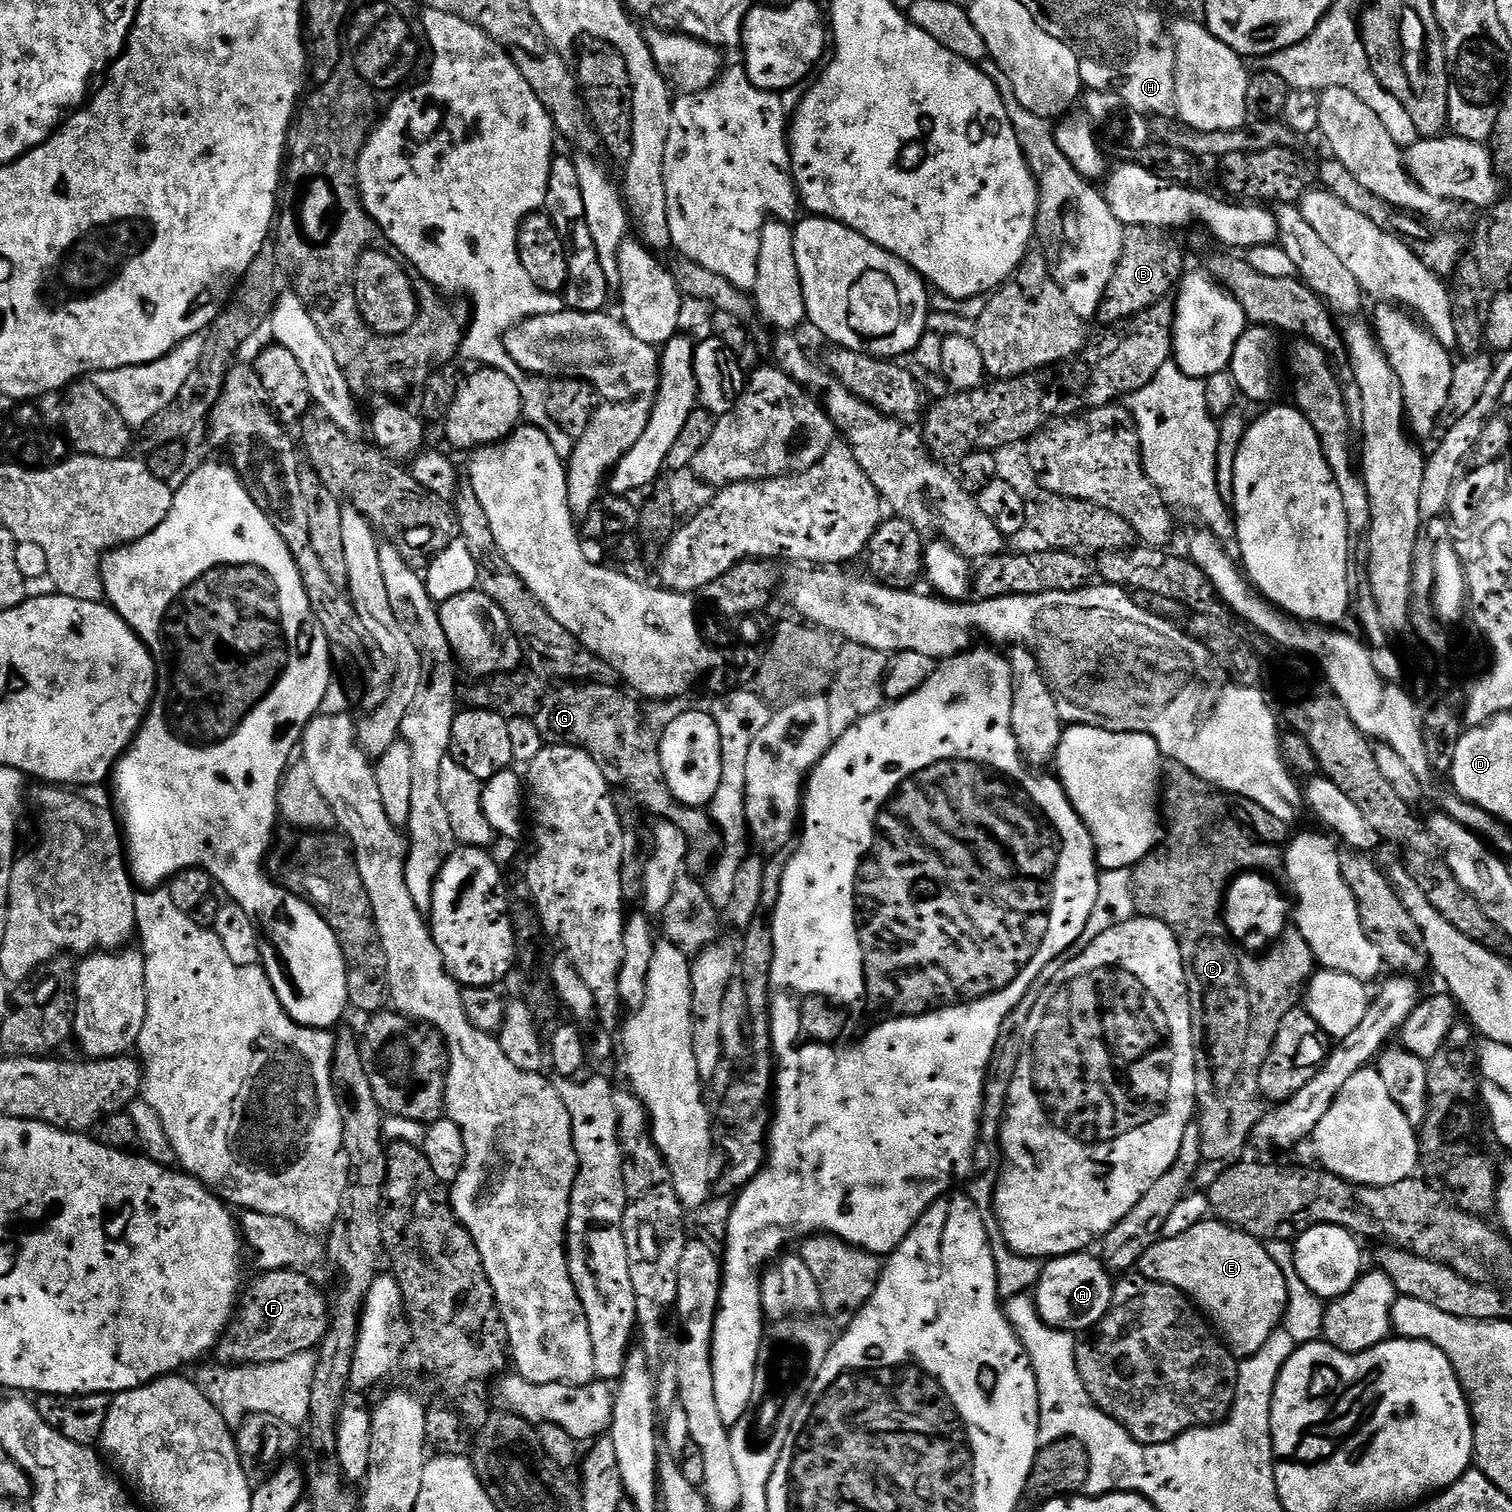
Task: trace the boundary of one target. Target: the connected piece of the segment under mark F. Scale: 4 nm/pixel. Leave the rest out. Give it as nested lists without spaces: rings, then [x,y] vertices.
[[[279,1268],[273,1272],[261,1271],[257,1280],[247,1281],[238,1307],[224,1335],[216,1341],[214,1356],[219,1363],[229,1366],[246,1364],[269,1364],[282,1362],[294,1354],[311,1352],[319,1349],[322,1338],[328,1329],[328,1297],[323,1287],[319,1288],[314,1281],[292,1268]]]

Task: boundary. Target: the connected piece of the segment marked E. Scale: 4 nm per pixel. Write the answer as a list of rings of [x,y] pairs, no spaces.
[[[1205,1218],[1186,1234],[1164,1236],[1136,1263],[1135,1271],[1154,1282],[1162,1282],[1166,1286],[1174,1286],[1184,1293],[1197,1309],[1210,1321],[1211,1327],[1222,1337],[1233,1356],[1243,1358],[1253,1356],[1266,1344],[1272,1332],[1281,1327],[1284,1311],[1288,1305],[1286,1278],[1282,1278],[1282,1270],[1278,1270],[1278,1262],[1270,1258],[1267,1247],[1255,1240],[1248,1230],[1233,1228],[1223,1220]]]

